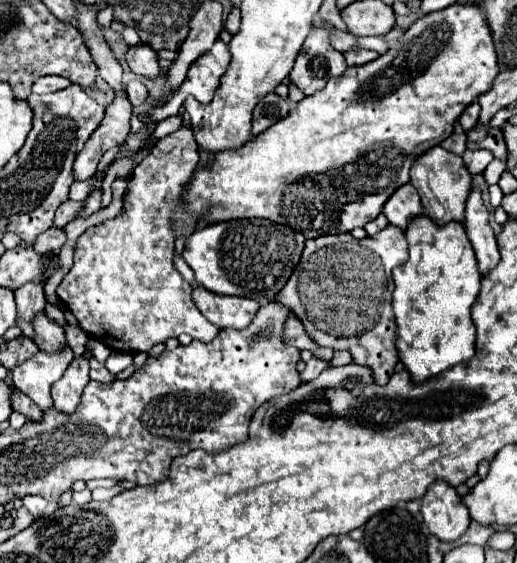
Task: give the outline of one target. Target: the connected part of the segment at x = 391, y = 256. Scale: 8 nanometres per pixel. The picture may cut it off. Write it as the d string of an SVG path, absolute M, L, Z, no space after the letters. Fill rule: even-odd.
M388 226L376 236L362 240L346 234L320 236L306 240L302 258L274 300L286 306L306 328L318 346L348 350L352 362L368 366L376 384L386 384L398 362L394 338L396 320L392 312L392 268L408 260L404 232ZM364 248L372 252L364 252Z

